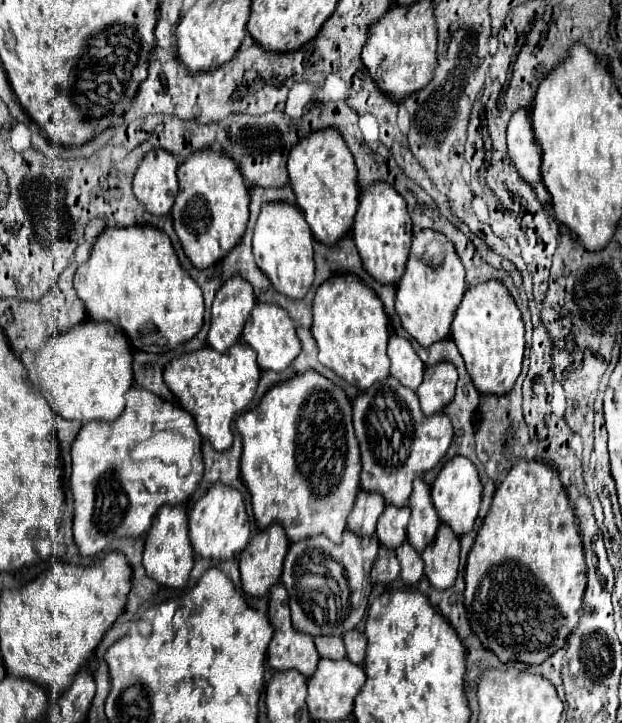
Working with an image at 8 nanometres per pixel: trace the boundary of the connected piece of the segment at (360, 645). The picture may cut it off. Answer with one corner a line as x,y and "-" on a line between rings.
352,629
352,631
348,631
346,635
342,635
342,639
344,639
344,645
346,645
346,657
348,657
352,663
362,665
364,655
366,655
366,645
368,645
366,635
360,633
358,629

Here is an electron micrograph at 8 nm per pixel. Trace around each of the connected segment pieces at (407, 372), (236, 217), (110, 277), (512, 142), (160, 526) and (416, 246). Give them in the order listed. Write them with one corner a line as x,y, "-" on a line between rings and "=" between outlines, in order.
392,335
388,343
388,357
392,361
390,375
396,377
408,389
418,389
424,377
424,363
416,355
412,343
404,337
=
196,151
178,169
180,193
172,207
172,221
182,249
196,269
208,269
234,249
250,217
248,187
234,159
220,151
=
150,225
106,227
90,261
78,267
74,287
90,319
122,327
138,351
166,353
190,341
204,325
202,289
180,267
168,235
=
516,111
512,115
510,125
508,125
508,149
510,149
510,157
514,159
518,173
532,185
548,219
554,221
554,211
550,207
550,199
548,199
546,189
542,187
542,179
538,175
538,165
540,165
538,149
540,147
534,141
534,131
532,131
528,111
=
162,505
158,515
154,515
154,523
146,535
144,547
144,569
146,575
152,577
158,585
182,589
188,583
190,571
194,565
194,549
188,539
188,513
184,505
=
432,229
418,231
412,239
406,273
398,281
396,289
396,313
412,339
416,339
422,347
430,347
432,343
448,339
452,317
468,289
464,267
450,239

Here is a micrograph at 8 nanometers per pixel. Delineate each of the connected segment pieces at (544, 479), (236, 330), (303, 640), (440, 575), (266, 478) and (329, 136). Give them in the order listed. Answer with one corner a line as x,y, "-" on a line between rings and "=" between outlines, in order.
520,459
498,485
490,511
468,553
464,607
474,635
502,663
538,665
564,647
576,629
586,587
586,561
582,537
570,499
558,479
558,471
542,461
=
232,277
216,293
212,305
212,321
208,343
216,351
226,351
234,345
250,317
256,299
248,281
=
276,583
272,589
270,589
270,623
274,627
274,637
270,641
270,647
268,647
268,665
276,671
288,671
288,669
296,669
300,671
304,677
310,677
314,671
316,671
316,665
318,665
318,651
314,647
314,639
306,633
300,633
300,631
294,631
294,625
290,621
290,607
288,607
288,593
286,589
=
440,525
432,545
428,545
422,553
426,565
426,577
430,579
432,587
444,591
454,585
458,575
458,553
460,553
460,539
446,527
=
308,371
274,385
256,409
244,413
236,421
236,427
244,441
240,475
250,491
258,527
268,529
272,523
280,523
290,543
314,535
326,535
330,541
340,543
346,531
346,517
360,491
362,467
358,439
352,427
352,405
346,393
320,373
=
332,127
312,131
308,137
292,147
288,157
288,173
290,185
296,193
296,203
302,209
314,237
324,245
334,245
352,229
360,197
354,157
346,141

